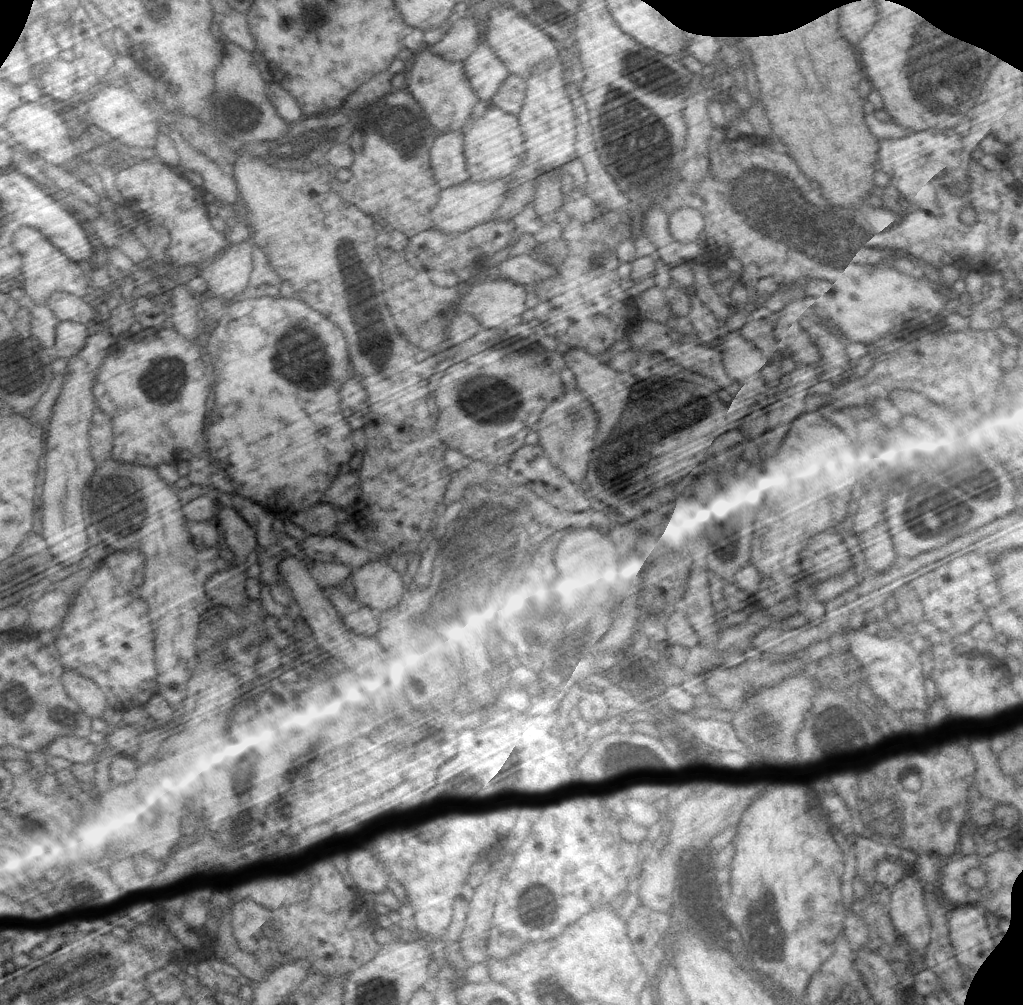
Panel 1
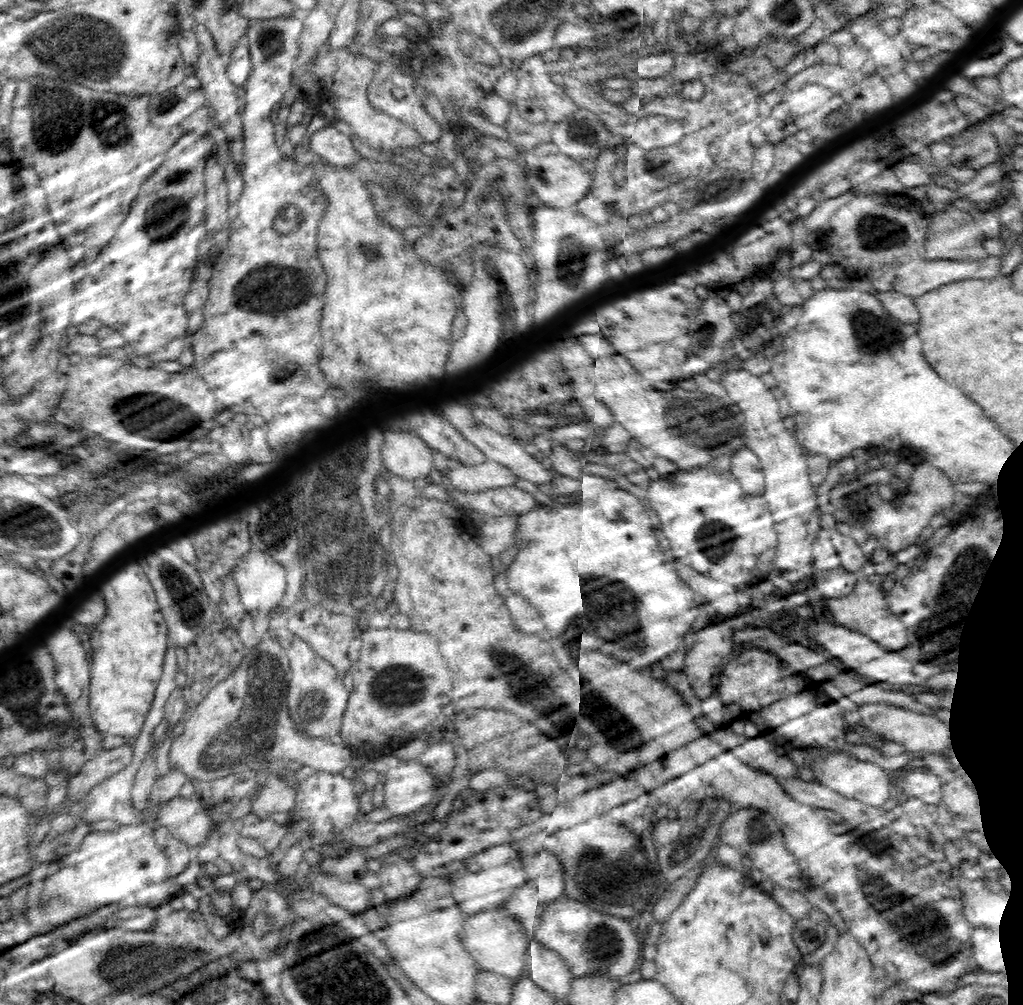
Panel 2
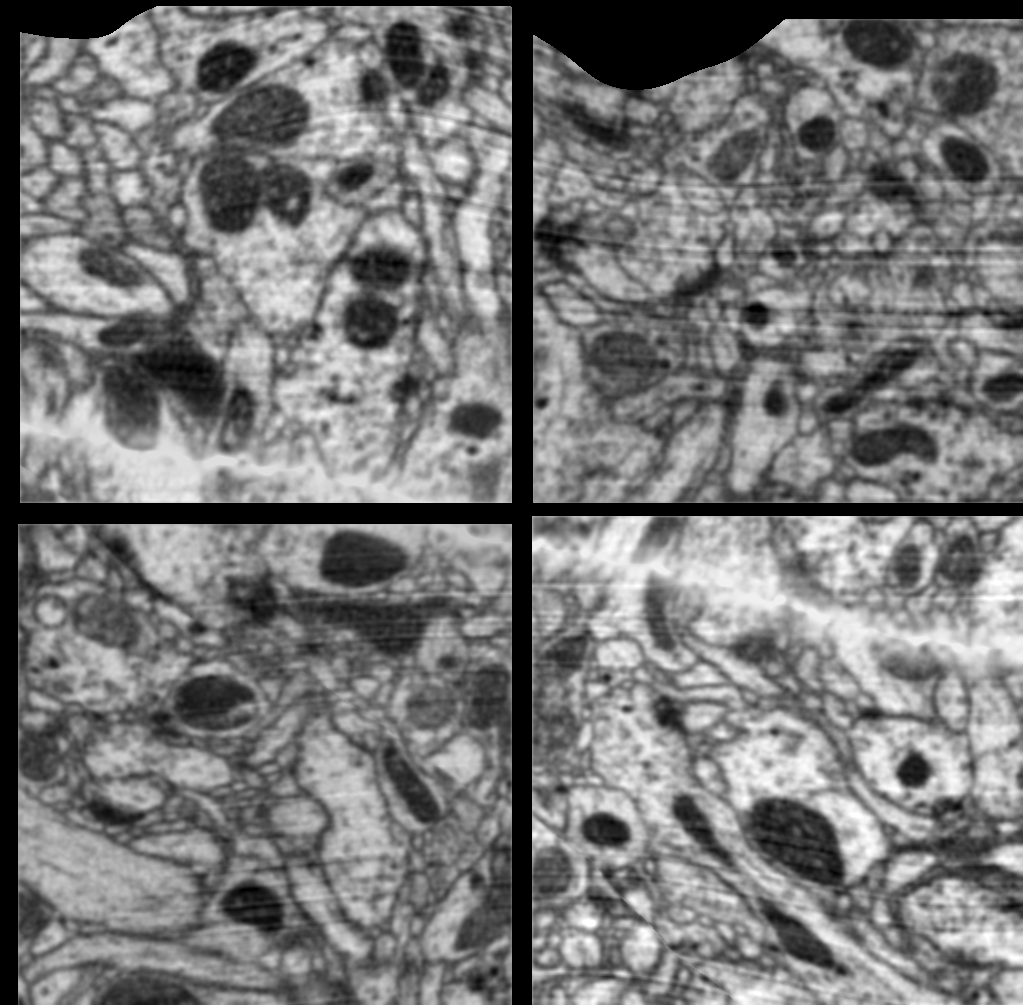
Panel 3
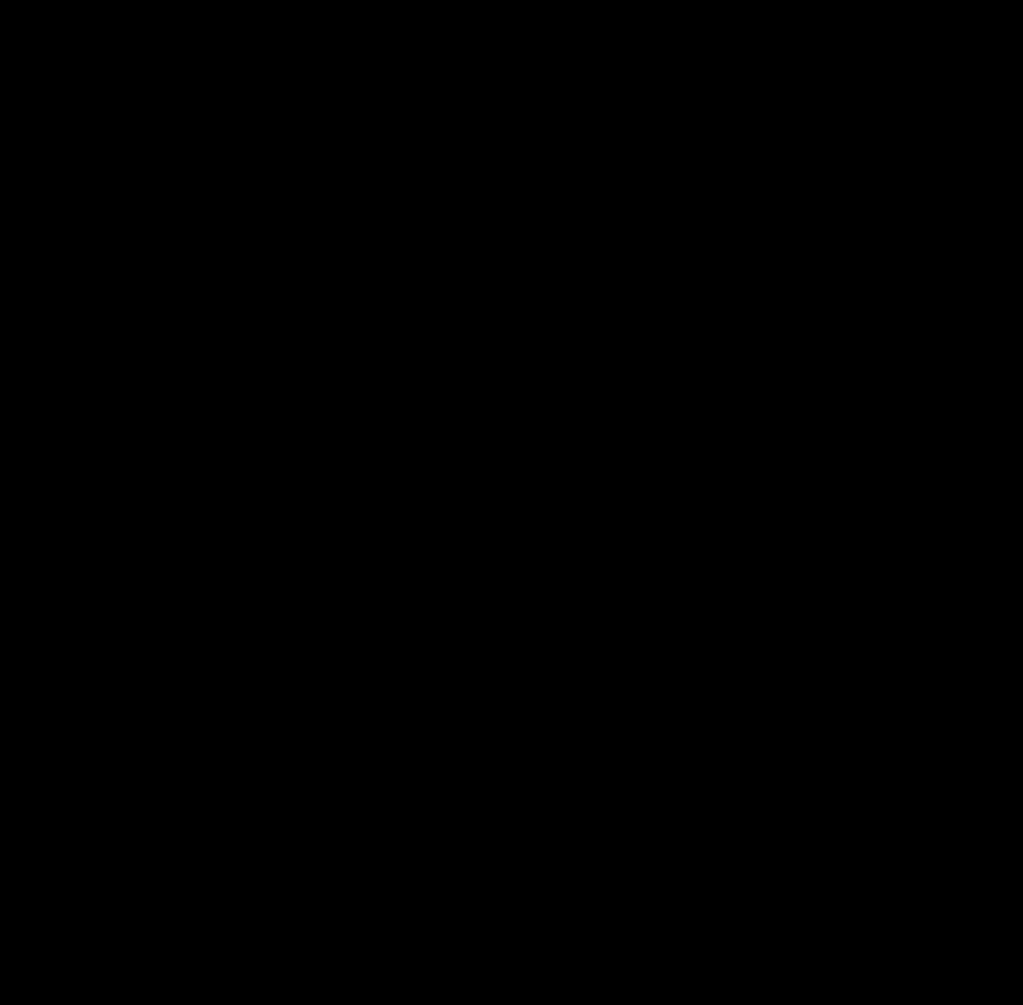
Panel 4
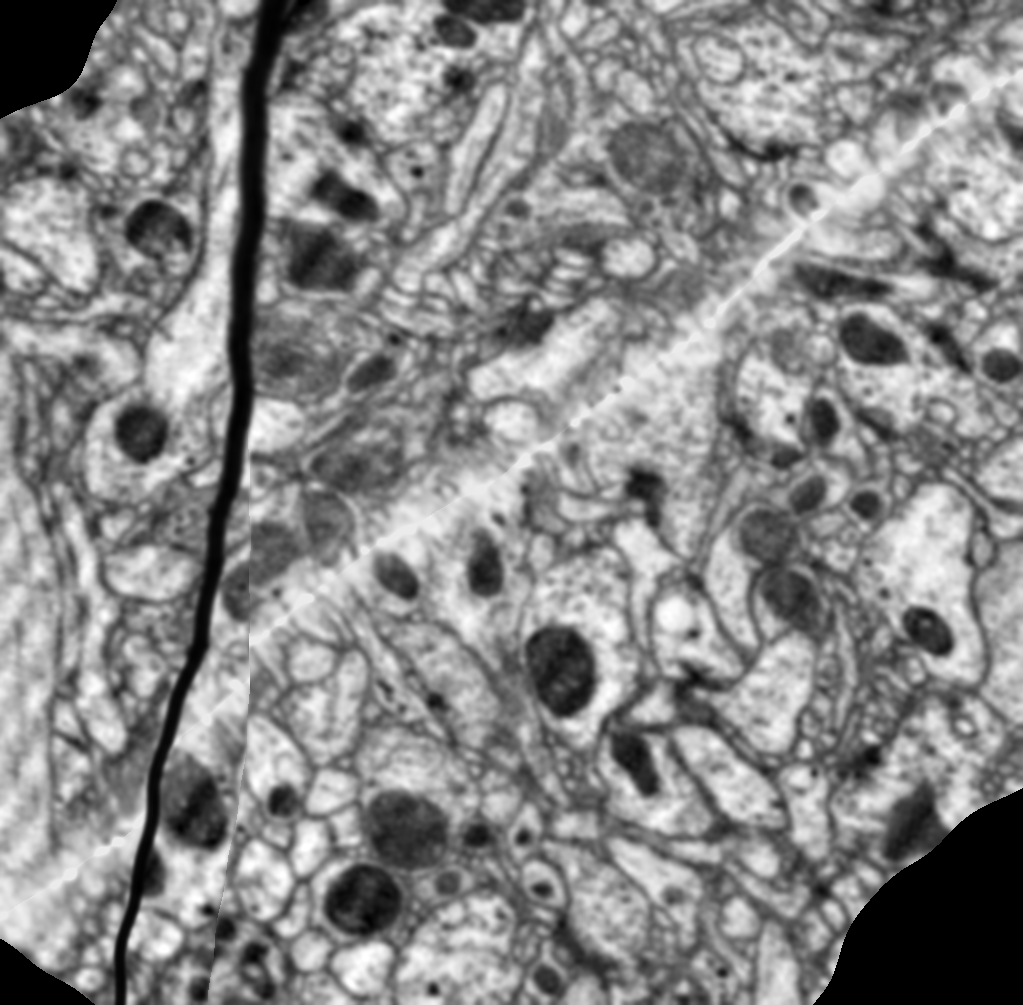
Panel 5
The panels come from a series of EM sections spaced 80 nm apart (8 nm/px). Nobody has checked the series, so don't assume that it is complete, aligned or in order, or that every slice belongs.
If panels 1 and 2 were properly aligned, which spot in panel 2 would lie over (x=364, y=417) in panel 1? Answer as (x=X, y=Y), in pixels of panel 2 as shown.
(x=507, y=617)

